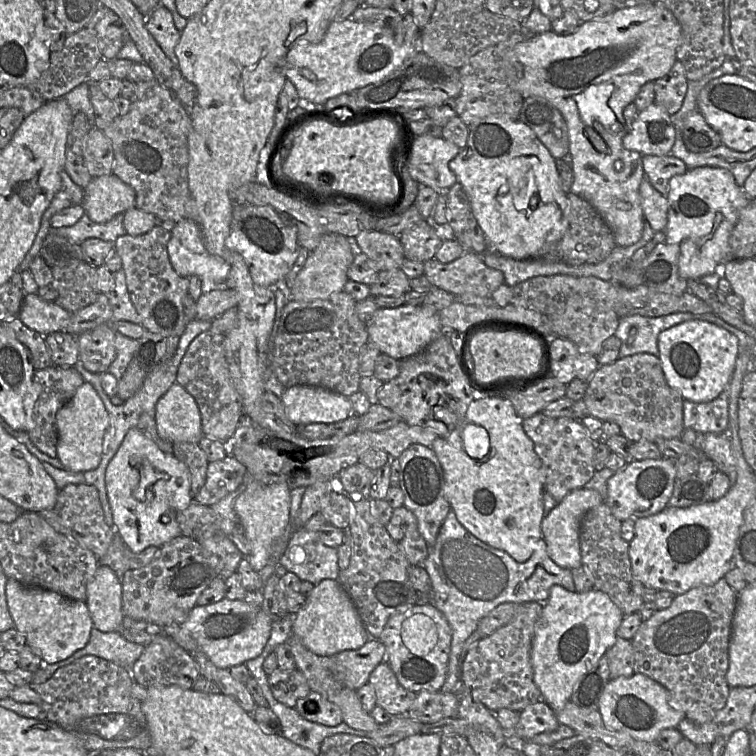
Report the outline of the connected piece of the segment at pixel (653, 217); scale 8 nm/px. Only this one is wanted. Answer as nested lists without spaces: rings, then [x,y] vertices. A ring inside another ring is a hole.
[[[644,177],[639,187],[644,219],[654,232],[665,232],[667,226],[668,201]]]

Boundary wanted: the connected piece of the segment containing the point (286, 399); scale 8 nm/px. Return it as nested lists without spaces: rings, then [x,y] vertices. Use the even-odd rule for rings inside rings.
[[[292,386],[280,398],[287,417],[297,426],[333,424],[355,414],[347,397],[322,387]]]

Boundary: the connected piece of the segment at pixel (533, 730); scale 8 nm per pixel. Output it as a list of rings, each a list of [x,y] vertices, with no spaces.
[[[541,700],[519,712],[519,722],[513,733],[519,738],[529,741],[538,734],[555,731],[559,725],[556,713]]]

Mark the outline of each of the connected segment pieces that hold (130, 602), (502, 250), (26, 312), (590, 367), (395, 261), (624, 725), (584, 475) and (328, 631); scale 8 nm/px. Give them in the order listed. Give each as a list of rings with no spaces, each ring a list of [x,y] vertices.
[[[180,535],[160,547],[157,557],[148,565],[128,570],[122,580],[122,605],[124,616],[146,621],[160,627],[182,625],[192,609],[197,605],[203,590],[220,575],[220,559],[206,551],[200,543],[190,537]]]
[[[493,115],[470,124],[468,128],[467,144],[449,162],[449,168],[468,197],[472,213],[489,243],[489,249],[516,260],[546,256],[569,225],[569,201],[561,187],[555,159],[535,133],[519,120]]]
[[[26,294],[18,317],[28,328],[46,336],[64,331],[72,314],[55,302],[43,300],[38,294]]]
[[[550,337],[551,372],[553,378],[567,385],[574,379],[588,381],[600,366],[596,356],[581,350],[572,341],[561,337]]]
[[[377,230],[362,231],[353,240],[356,250],[372,259],[380,270],[400,269],[404,259],[399,236]]]
[[[639,673],[609,680],[599,699],[598,712],[608,729],[627,733],[636,740],[646,742],[656,742],[662,730],[676,729],[685,718],[681,711],[669,704],[666,688]]]
[[[542,412],[526,418],[522,423],[527,436],[533,441],[534,450],[545,470],[544,490],[557,503],[571,491],[582,488],[595,473],[595,442],[580,421],[565,417],[548,417]]]
[[[324,579],[314,586],[304,607],[294,615],[292,635],[320,656],[333,656],[345,650],[358,649],[371,638],[353,601],[338,579]]]

